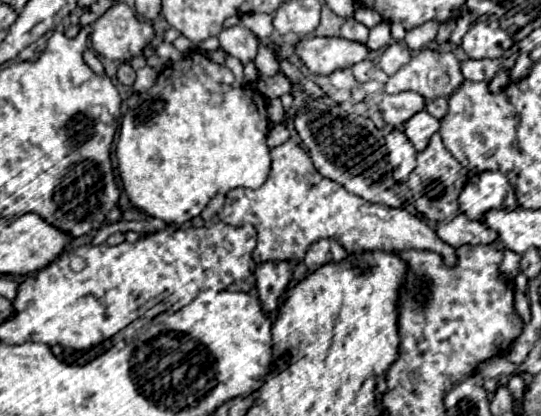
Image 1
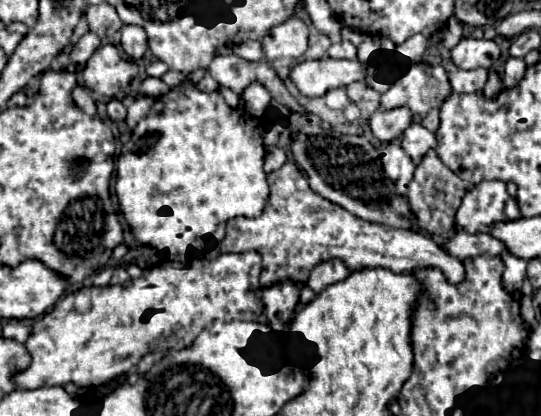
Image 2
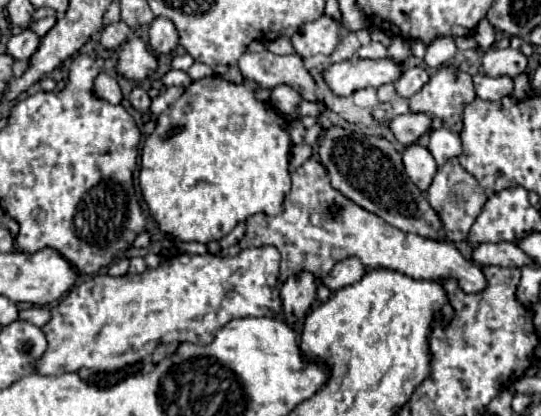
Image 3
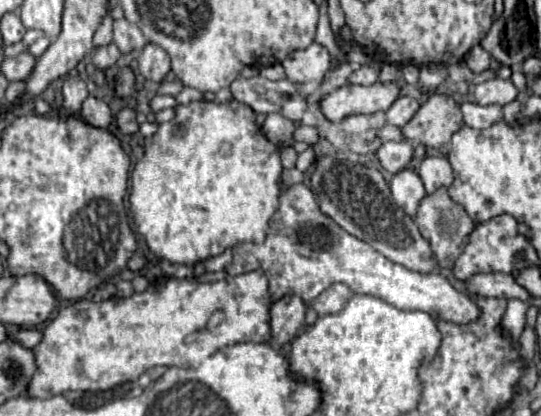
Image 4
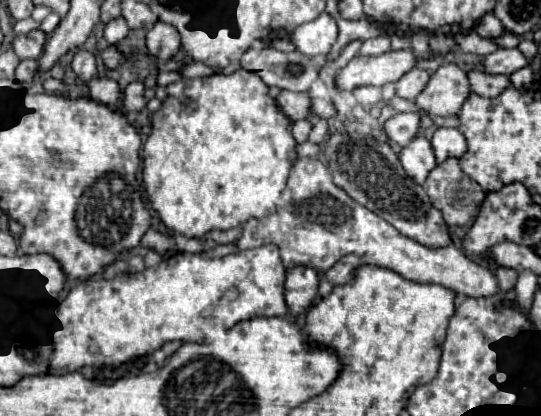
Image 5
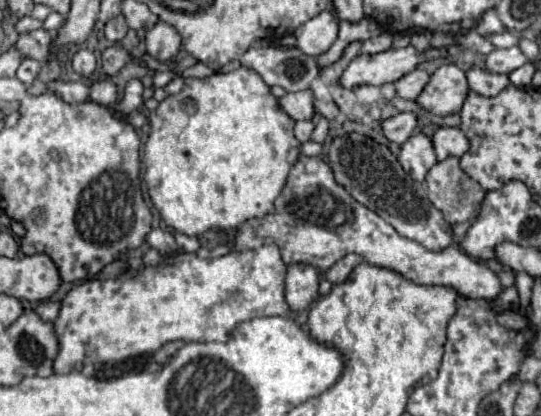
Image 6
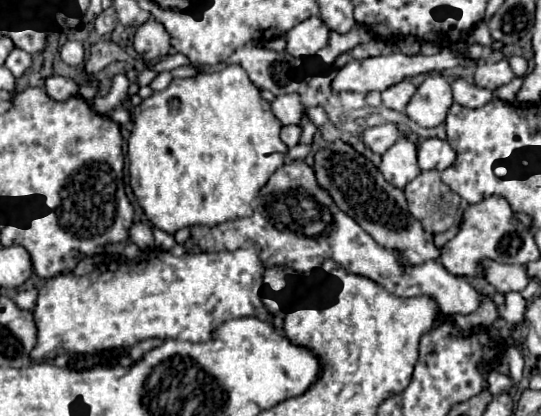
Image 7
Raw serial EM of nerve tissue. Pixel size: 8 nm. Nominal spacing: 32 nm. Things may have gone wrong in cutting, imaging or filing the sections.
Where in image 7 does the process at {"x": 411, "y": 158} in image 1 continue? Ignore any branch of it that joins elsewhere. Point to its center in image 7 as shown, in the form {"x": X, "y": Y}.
{"x": 399, "y": 164}

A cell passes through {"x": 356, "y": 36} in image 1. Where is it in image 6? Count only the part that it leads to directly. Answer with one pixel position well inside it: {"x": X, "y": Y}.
{"x": 376, "y": 45}

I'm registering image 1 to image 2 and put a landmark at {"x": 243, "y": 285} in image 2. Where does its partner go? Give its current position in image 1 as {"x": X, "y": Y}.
{"x": 239, "y": 257}

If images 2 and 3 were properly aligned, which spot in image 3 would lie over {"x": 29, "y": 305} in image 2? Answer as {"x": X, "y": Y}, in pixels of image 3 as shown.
{"x": 45, "y": 290}

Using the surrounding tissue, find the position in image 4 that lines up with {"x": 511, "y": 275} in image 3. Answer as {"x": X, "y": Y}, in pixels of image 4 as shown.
{"x": 498, "y": 305}

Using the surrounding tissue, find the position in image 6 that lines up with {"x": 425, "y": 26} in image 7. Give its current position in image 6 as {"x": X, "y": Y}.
{"x": 435, "y": 14}

